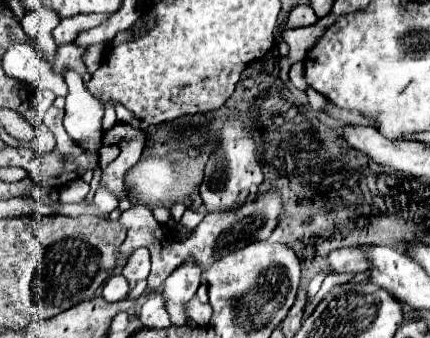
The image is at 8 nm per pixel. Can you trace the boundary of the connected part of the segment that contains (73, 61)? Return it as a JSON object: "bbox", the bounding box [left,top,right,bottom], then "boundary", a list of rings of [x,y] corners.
{"bbox":[52,44,86,76],"boundary":[[[74,44],[58,46],[56,56],[54,56],[52,70],[54,70],[58,76],[64,76],[68,70],[74,70],[74,72],[78,72],[78,74],[82,76],[82,74],[86,72],[86,68],[84,68],[84,64],[82,64],[82,52],[84,52],[84,48],[76,48]]]}

